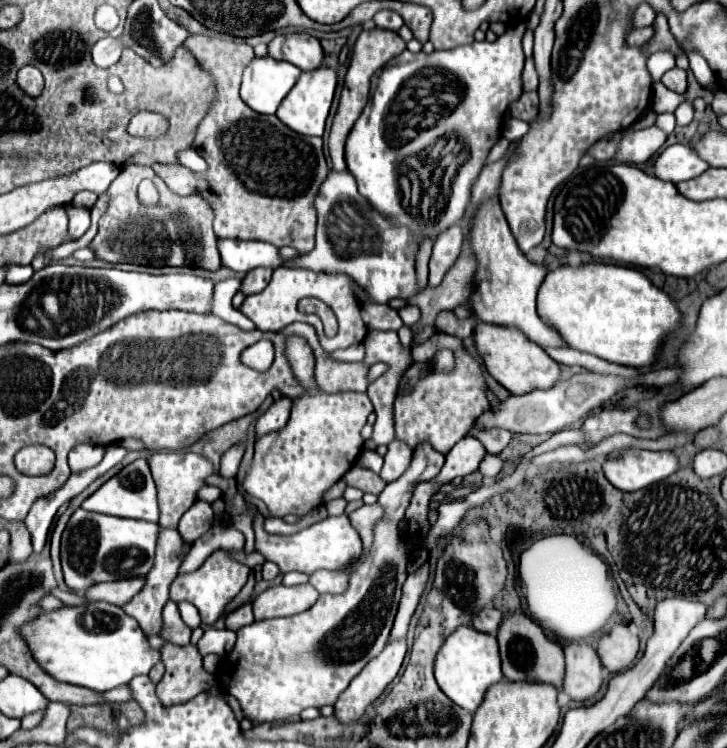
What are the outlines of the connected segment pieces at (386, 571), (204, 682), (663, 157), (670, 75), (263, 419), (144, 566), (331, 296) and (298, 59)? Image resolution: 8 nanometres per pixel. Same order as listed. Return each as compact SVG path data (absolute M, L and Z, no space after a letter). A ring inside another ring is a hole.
M420 444L420 448L414 450L408 472L386 484L378 496L378 504L384 506L386 518L376 526L372 552L368 554L368 560L352 572L352 580L344 594L322 594L306 612L288 618L258 620L236 632L238 640L232 650L232 666L226 662L226 668L220 672L220 682L224 690L240 702L242 712L250 722L292 722L310 706L322 708L334 704L352 678L386 646L400 602L400 590L408 576L408 562L398 544L398 522L404 518L412 488L418 482L436 478L442 466L444 456L432 452L428 444Z
M164 642L162 662L166 674L156 684L156 696L164 706L184 704L216 684L216 678L202 668L202 656L194 644L176 646Z
M688 144L668 146L656 160L656 176L670 182L692 180L708 170L708 162L698 156L698 152Z
M672 68L662 76L662 84L674 92L686 92L686 70Z
M280 398L278 402L274 402L258 420L256 420L256 428L254 428L254 440L270 434L270 432L278 432L288 424L290 418L290 398Z
M78 508L62 534L62 570L72 592L86 590L98 582L114 582L146 576L154 566L160 526L154 522L118 518Z
M284 266L284 268L278 268L272 274L270 284L262 292L252 294L244 300L244 304L240 306L240 312L244 312L256 324L258 330L268 330L268 332L278 332L292 322L310 322L318 332L322 348L328 350L328 352L334 352L334 350L348 348L348 346L364 340L364 336L366 336L366 326L360 318L360 306L358 306L358 320L356 320L356 304L358 304L358 300L352 294L352 280L346 274L324 274L324 272L314 272L314 270L308 270L308 268L286 268ZM304 296L316 296L334 310L334 314L338 318L338 324L340 324L336 336L328 338L324 334L318 318L310 320L308 314L298 312L296 304Z
M306 32L276 36L268 44L268 54L276 60L290 62L304 72L316 70L324 62L324 50L322 50L320 42Z

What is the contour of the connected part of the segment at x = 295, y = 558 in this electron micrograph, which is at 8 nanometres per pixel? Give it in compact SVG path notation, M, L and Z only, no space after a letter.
M258 514L254 518L254 530L256 530L256 550L270 562L278 564L280 572L304 572L304 574L312 574L314 570L340 570L346 568L348 564L356 562L360 558L362 552L362 542L360 536L356 532L356 528L352 526L348 514L340 514L340 516L328 516L322 522L312 524L310 528L304 528L296 534L284 536L284 534L268 534L262 528L264 516Z

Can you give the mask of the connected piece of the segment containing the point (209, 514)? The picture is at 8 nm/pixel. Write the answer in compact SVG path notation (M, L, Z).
M198 500L196 504L192 504L192 508L182 516L180 524L178 524L178 532L182 534L182 538L186 542L196 542L210 526L212 526L214 511L212 506L204 500Z

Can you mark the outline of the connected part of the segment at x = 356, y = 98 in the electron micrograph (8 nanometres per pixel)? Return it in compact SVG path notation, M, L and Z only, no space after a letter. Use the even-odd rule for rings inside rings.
M362 30L362 34L358 36L354 50L352 50L352 58L350 58L350 66L348 66L348 74L344 80L344 88L342 88L342 96L340 96L340 106L338 112L334 116L332 122L332 130L330 130L330 158L332 158L332 170L342 172L346 170L346 160L344 160L344 144L346 138L354 126L354 122L358 120L358 116L362 114L366 102L368 102L368 94L370 94L370 80L374 76L374 72L378 68L382 68L388 60L392 60L394 56L402 54L406 50L406 42L392 30Z

